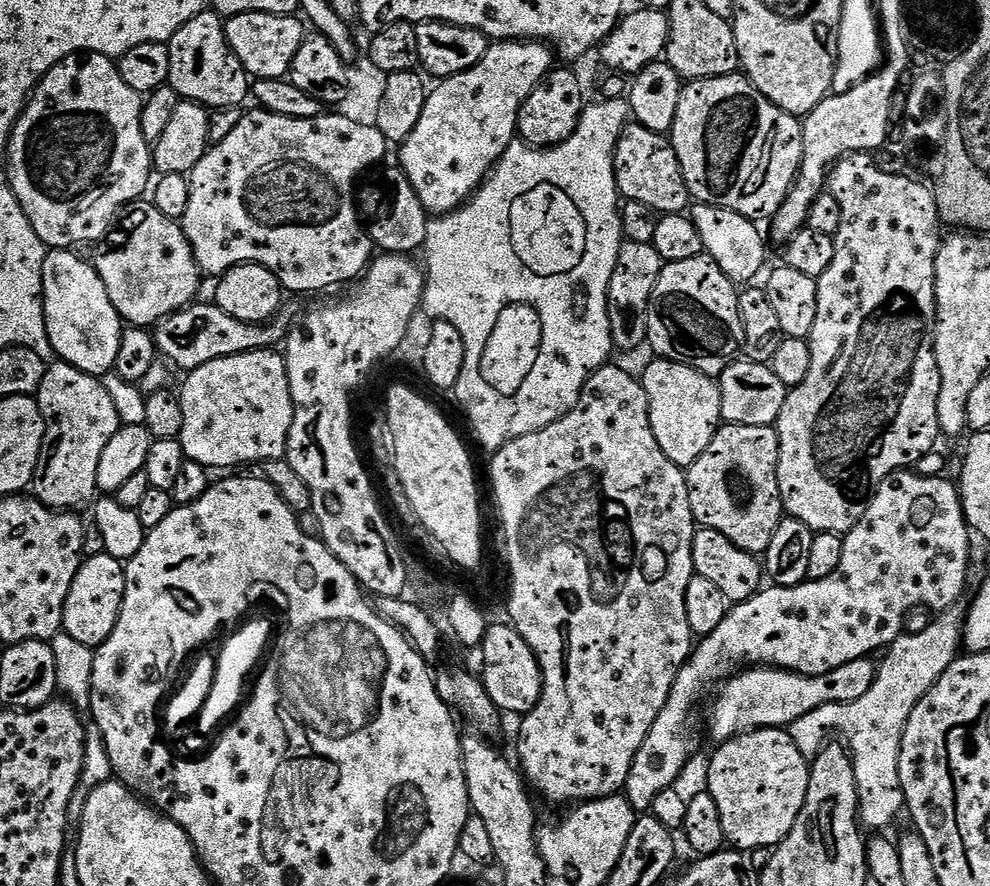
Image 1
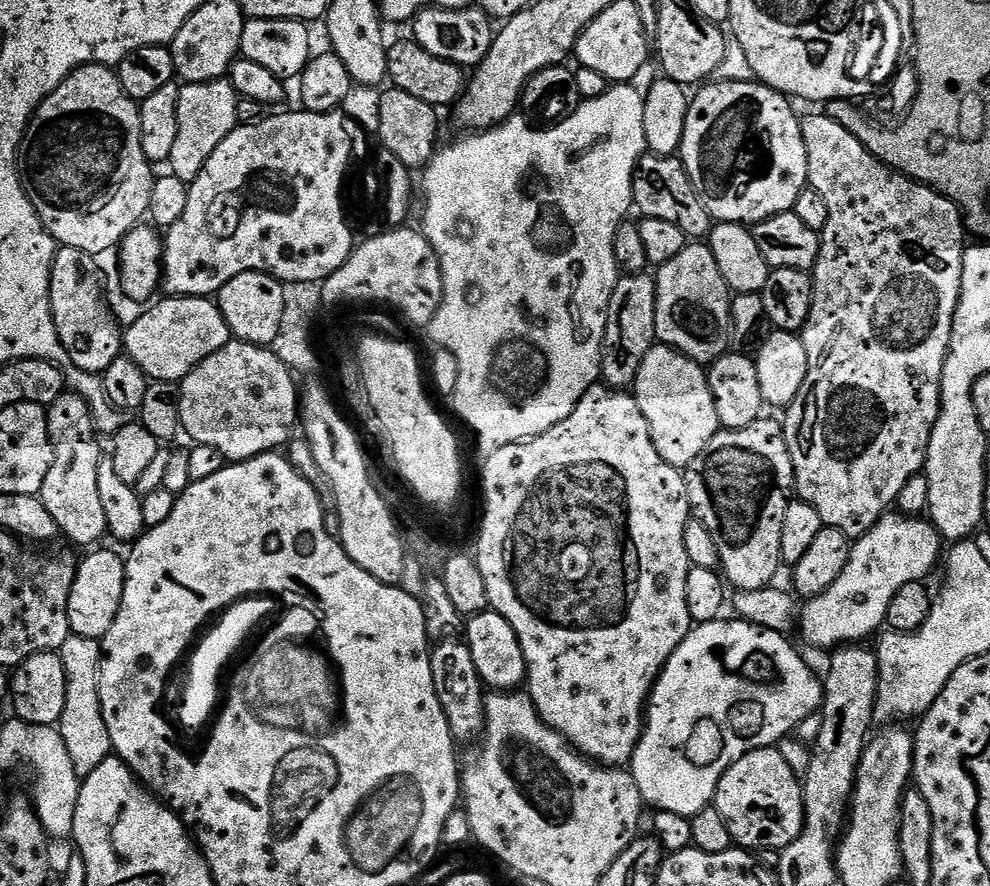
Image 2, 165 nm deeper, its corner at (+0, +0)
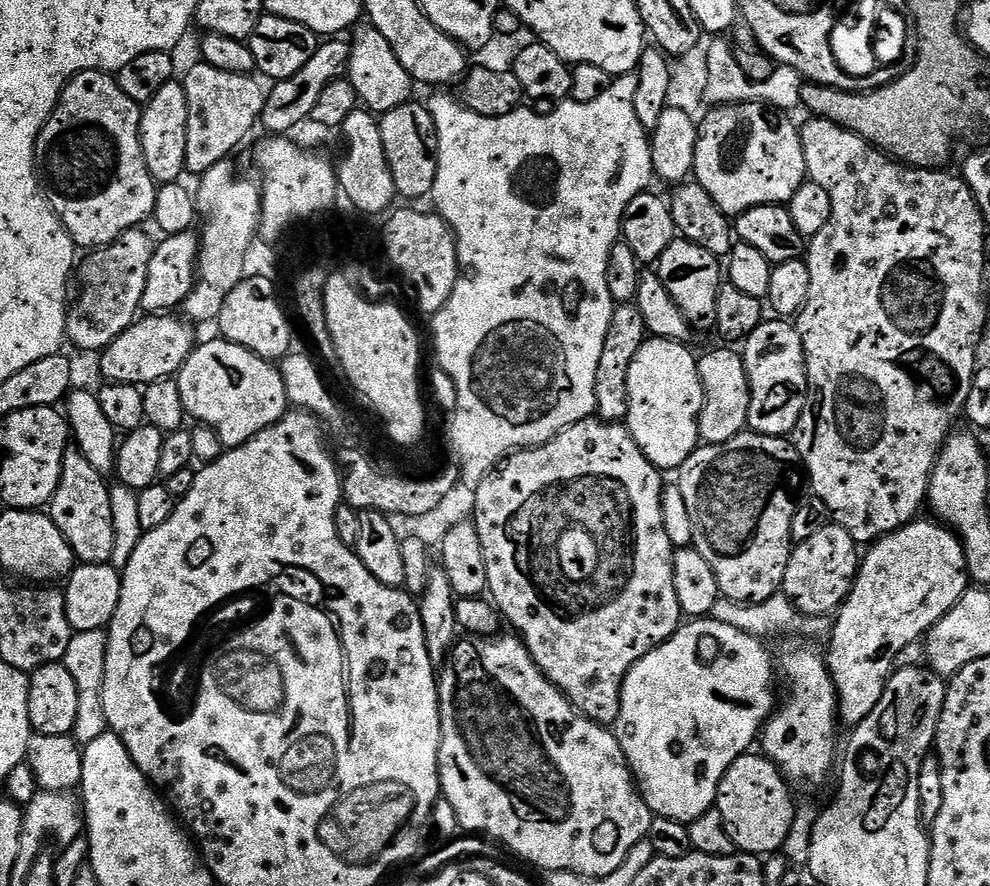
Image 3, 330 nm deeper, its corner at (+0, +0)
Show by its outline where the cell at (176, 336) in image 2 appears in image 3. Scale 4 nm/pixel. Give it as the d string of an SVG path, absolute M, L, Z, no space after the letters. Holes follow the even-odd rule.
M148 314L118 334L118 338L114 338L114 342L110 342L110 346L98 356L100 372L105 376L103 379L114 384L147 386L175 377L198 343L196 332L192 329L195 327L187 319L177 316Z

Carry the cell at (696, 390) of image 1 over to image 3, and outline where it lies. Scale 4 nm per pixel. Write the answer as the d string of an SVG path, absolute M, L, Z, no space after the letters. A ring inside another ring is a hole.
M655 338L645 339L644 344L638 350L638 354L634 354L634 362L630 362L630 378L628 379L628 418L626 427L628 432L634 438L634 442L638 442L638 446L642 450L642 454L648 459L655 468L667 470L679 470L684 467L684 463L690 458L690 454L696 451L701 443L700 438L700 415L702 414L702 406L704 405L704 387L700 381L700 366L698 363L697 353L692 353L688 349L687 343L678 340L657 340Z

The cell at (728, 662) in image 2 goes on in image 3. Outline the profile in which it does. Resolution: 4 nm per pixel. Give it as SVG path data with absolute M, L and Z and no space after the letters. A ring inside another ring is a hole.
M696 618L677 628L664 644L659 644L650 654L646 654L624 678L622 694L620 695L620 713L614 725L614 731L618 742L622 746L622 754L628 760L628 767L632 769L632 775L636 786L640 790L640 797L646 802L646 806L652 811L653 817L661 820L683 820L690 822L702 814L706 814L709 808L716 803L718 786L726 774L729 766L742 755L749 751L752 743L757 743L758 737L763 733L764 725L768 722L770 713L777 707L776 700L776 676L772 673L772 656L764 649L763 639L756 639L744 634L742 630L736 630L723 622L711 618Z

